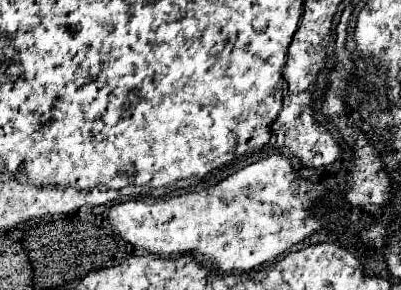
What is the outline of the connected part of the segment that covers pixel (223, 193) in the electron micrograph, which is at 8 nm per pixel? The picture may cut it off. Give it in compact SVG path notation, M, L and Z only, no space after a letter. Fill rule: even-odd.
M276 154L230 174L228 178L220 180L218 184L202 192L158 200L152 204L140 200L116 204L110 210L110 222L116 226L116 230L126 242L144 248L148 252L156 254L192 252L208 258L220 272L234 272L234 270L246 272L262 262L276 260L276 256L286 252L292 244L302 242L306 236L310 236L314 230L320 228L320 222L312 220L310 216L310 204L314 204L322 196L322 192L324 192L322 186L294 176L290 160Z

